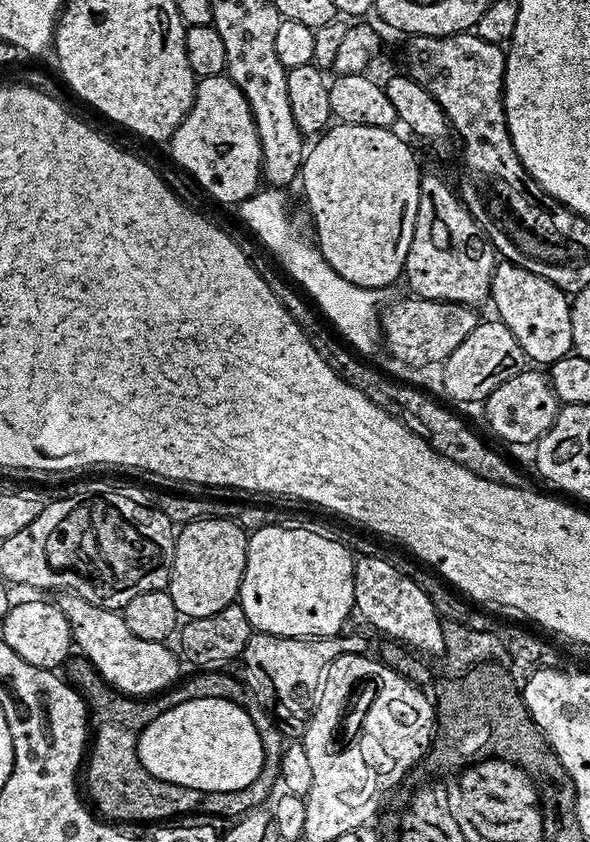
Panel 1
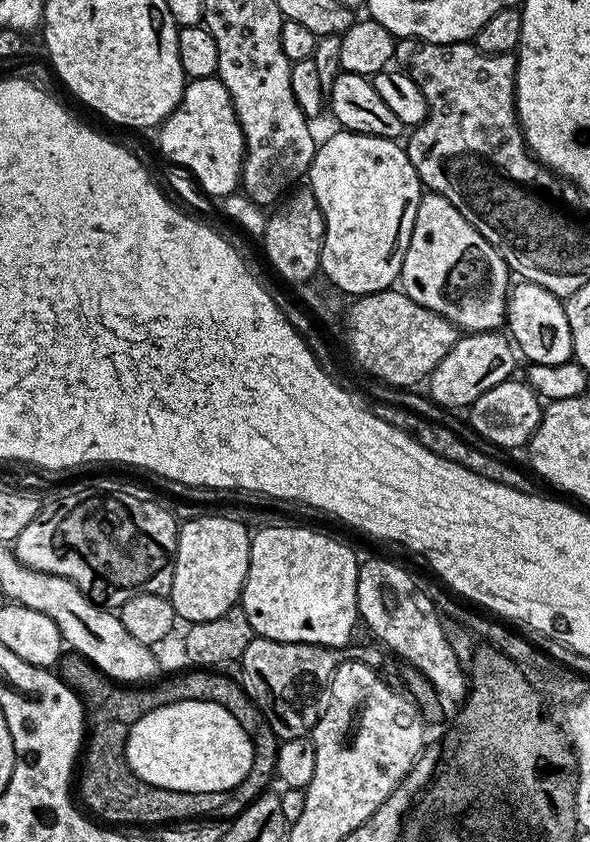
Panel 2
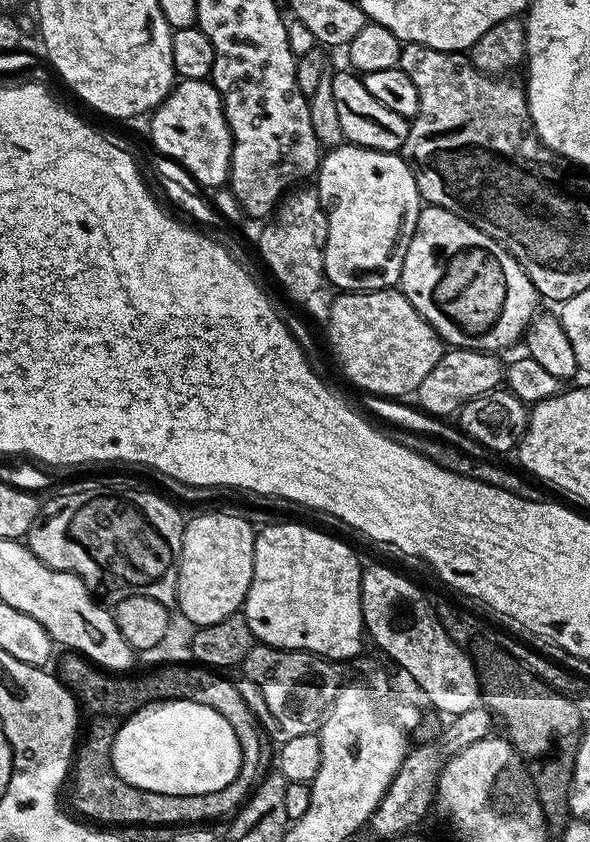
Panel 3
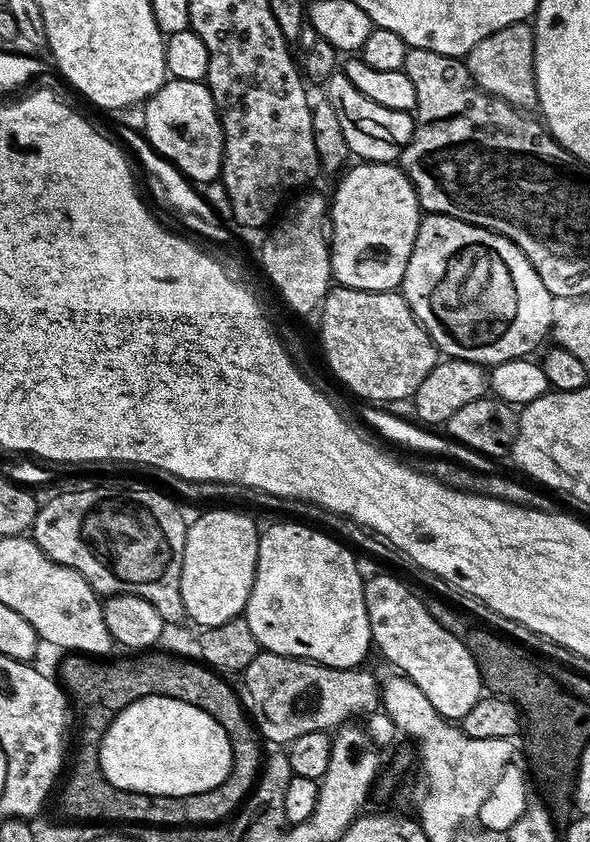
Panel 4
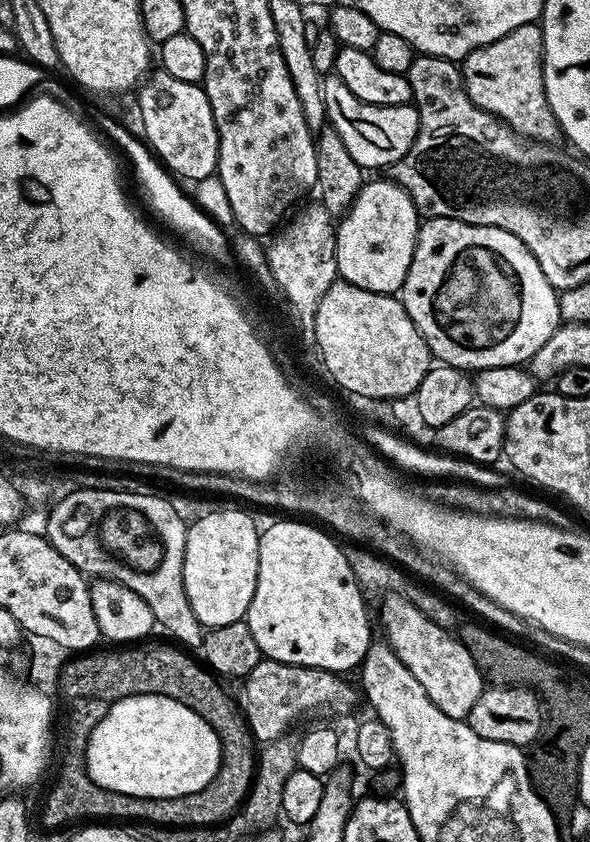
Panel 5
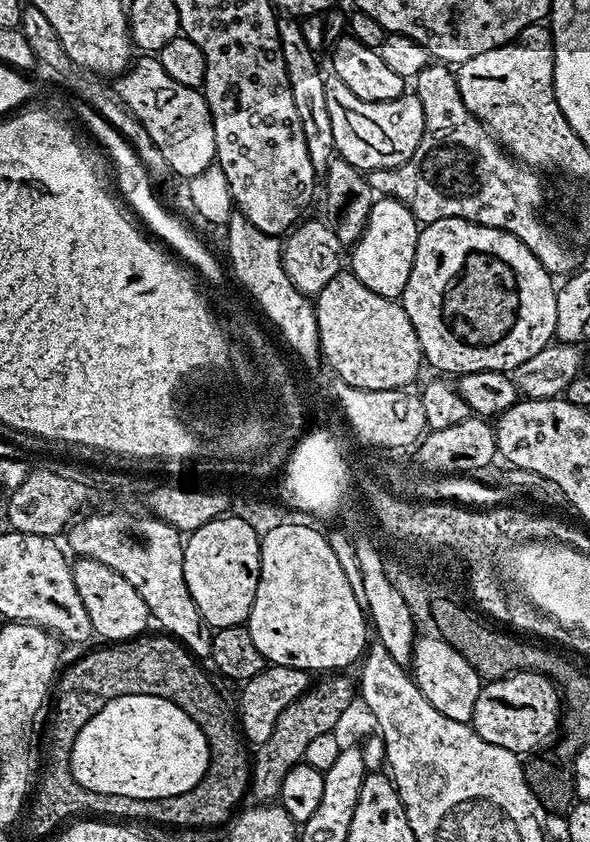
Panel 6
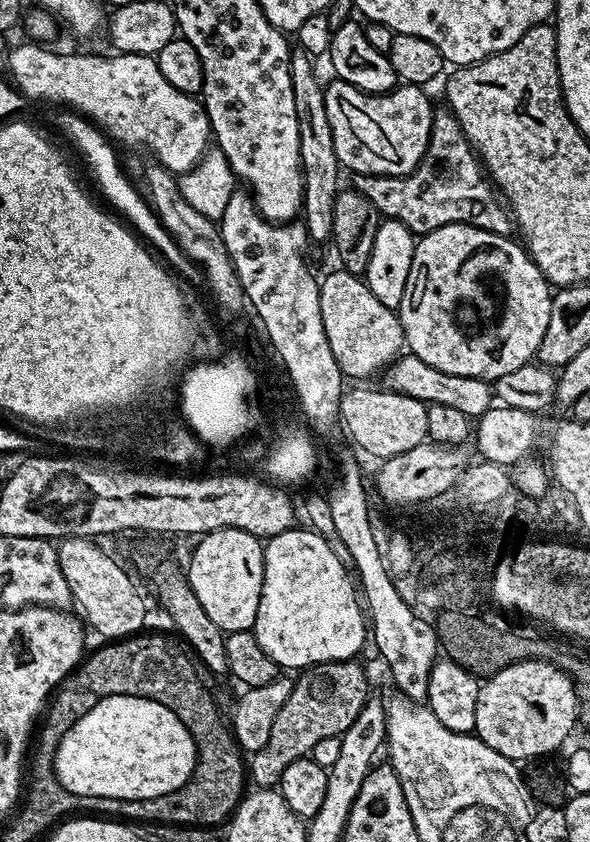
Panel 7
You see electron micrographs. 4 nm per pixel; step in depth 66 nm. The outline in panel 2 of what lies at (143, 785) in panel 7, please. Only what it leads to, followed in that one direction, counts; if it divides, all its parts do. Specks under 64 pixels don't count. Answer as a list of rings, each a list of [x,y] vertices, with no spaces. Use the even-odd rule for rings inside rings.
[[[197,700],[174,702],[161,708],[151,708],[145,716],[138,718],[138,722],[134,722],[134,726],[126,738],[124,757],[135,776],[150,786],[165,788],[168,792],[222,792],[228,794],[231,793],[231,788],[238,787],[252,772],[252,763],[256,760],[256,748],[252,745],[252,735],[253,733],[249,729],[242,726],[242,722],[238,722],[238,718],[234,718],[234,714],[230,714],[230,710],[226,710],[226,706],[218,706],[218,702],[198,702]]]

